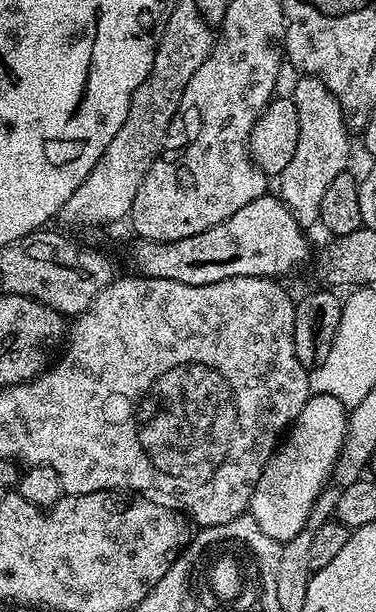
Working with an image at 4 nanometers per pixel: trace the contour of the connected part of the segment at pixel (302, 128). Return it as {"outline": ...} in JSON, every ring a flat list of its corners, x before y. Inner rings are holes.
{"outline":[[316,76,299,77,300,81,290,89,294,106,298,106,298,147,294,150,294,158,286,162,286,170,278,177,280,189,278,195,301,226,315,225,320,218,322,197,330,182,338,178,349,167,348,135,350,129,344,118,342,106,338,106,338,98]]}

